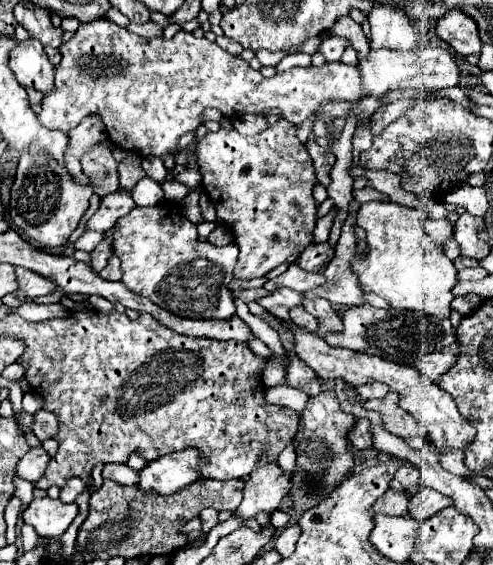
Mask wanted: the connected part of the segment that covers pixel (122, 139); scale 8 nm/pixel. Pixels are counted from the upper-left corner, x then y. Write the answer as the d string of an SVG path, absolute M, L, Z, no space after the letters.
M99 20L81 24L73 38L61 44L59 52L63 60L55 68L55 92L43 98L41 112L37 114L39 122L49 130L69 132L85 116L97 114L103 118L107 136L115 146L141 156L161 156L163 152L175 152L179 138L199 126L205 108L217 108L229 119L240 118L243 114L261 114L267 108L277 108L281 110L281 116L285 116L289 122L301 124L323 100L357 104L359 100L367 98L363 94L361 78L355 66L327 62L321 68L291 68L283 74L275 74L273 78L263 78L261 72L253 70L241 56L231 56L215 42L209 42L207 38L195 38L193 34L183 30L177 32L171 40L147 40L127 32L125 28L109 20Z

